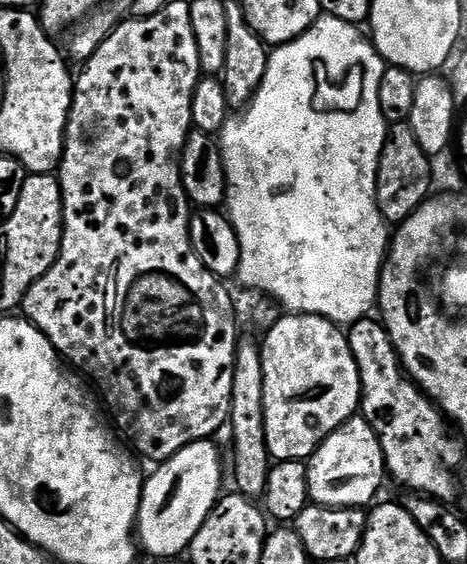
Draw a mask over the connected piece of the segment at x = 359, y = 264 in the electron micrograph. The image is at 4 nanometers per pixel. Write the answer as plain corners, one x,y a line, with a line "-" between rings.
321,16
297,40
284,46
274,47
270,51
265,76
257,92
242,112
232,113
228,117
226,124
217,135
217,145
220,154
223,155
223,167
227,177
225,213
237,232
237,240
241,248
238,281
243,281
251,290
260,290
260,295
276,300
284,311
321,316
336,324
360,322
376,309
379,274
383,271
383,263
389,249
389,226
383,221
377,204
377,168
389,129
387,117
381,112
379,99
385,63
378,50
368,41
365,34
363,39
363,34
359,30
362,29
354,22

